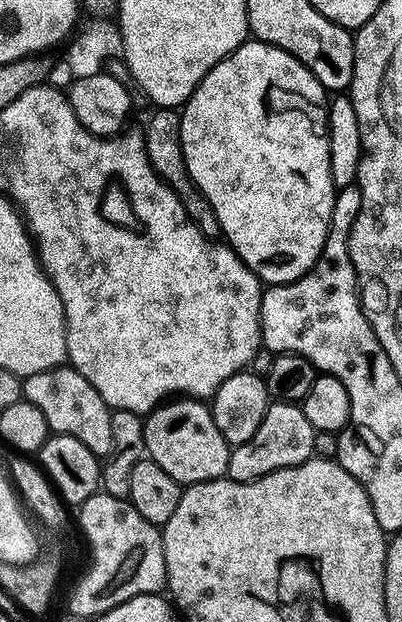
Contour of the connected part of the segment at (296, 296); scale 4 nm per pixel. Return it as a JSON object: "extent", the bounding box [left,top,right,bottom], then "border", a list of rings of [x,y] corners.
{"extent":[273,187,381,369],"border":[[[352,187],[342,190],[335,198],[335,213],[331,217],[331,232],[325,248],[325,264],[292,285],[274,286],[273,293],[279,296],[280,354],[298,353],[316,367],[322,367],[328,361],[335,369],[341,368],[346,361],[355,367],[361,361],[374,360],[379,355],[381,347],[375,329],[363,314],[362,300],[356,290],[354,293],[351,289],[357,274],[345,240],[350,238],[351,228],[362,212],[362,189]]]}

